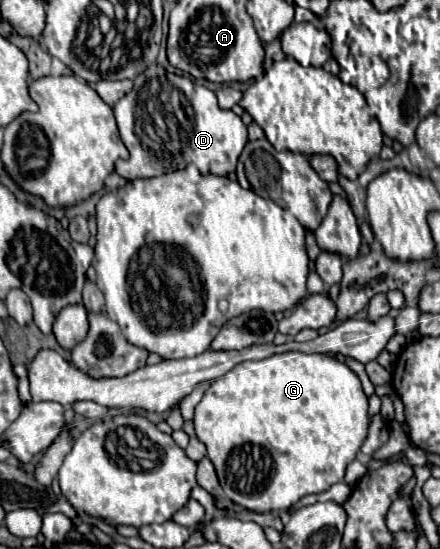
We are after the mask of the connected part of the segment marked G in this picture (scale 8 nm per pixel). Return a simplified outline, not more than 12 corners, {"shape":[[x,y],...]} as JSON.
{"shape":[[327,354],[237,364],[195,408],[225,496],[287,510],[367,438]]}

